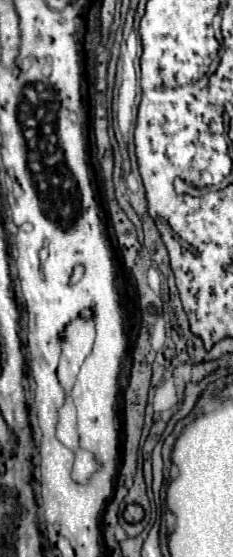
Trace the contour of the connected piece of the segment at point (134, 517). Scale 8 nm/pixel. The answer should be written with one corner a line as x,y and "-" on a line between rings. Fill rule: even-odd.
138,504
126,506
126,510
124,510
124,520
126,520
126,522
130,522
130,524
138,524
142,518
144,518
144,510
142,510
142,506
138,506

